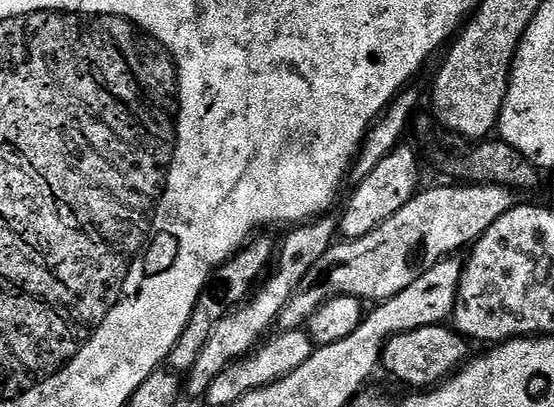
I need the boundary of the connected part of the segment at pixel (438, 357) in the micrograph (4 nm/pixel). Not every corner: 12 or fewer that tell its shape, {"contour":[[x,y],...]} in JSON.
{"contour":[[451,325],[393,334],[382,366],[432,388],[469,357]]}

